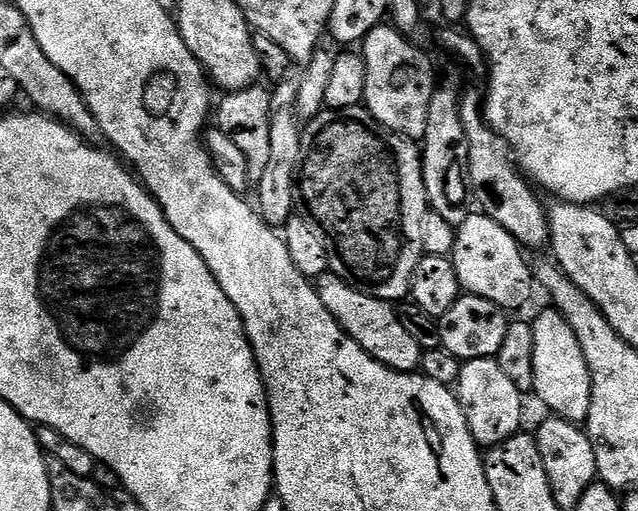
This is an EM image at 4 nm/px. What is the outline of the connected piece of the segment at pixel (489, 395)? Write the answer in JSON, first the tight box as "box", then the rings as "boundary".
{"box":[457,358,524,448],"boundary":[[[474,358],[462,363],[462,370],[457,383],[457,397],[461,408],[465,412],[465,420],[469,424],[469,432],[480,448],[501,446],[505,440],[509,440],[513,435],[520,433],[524,429],[524,391],[519,390],[517,384],[513,384],[513,380],[509,380],[509,376],[505,376],[505,372],[501,372],[501,364],[495,358]]]}

